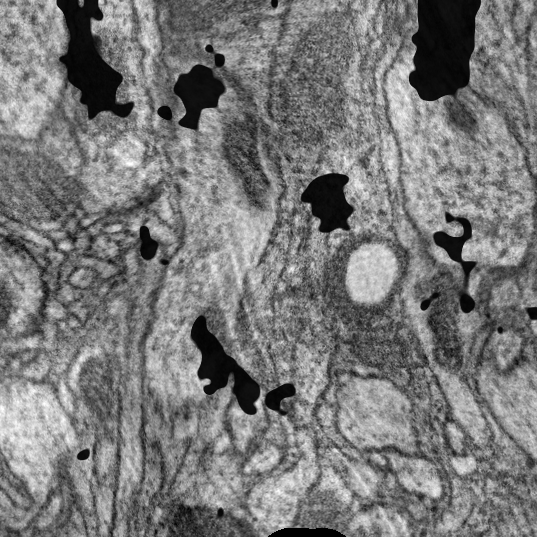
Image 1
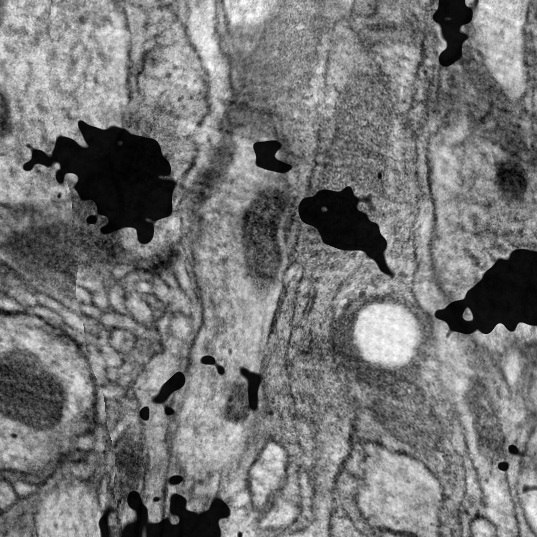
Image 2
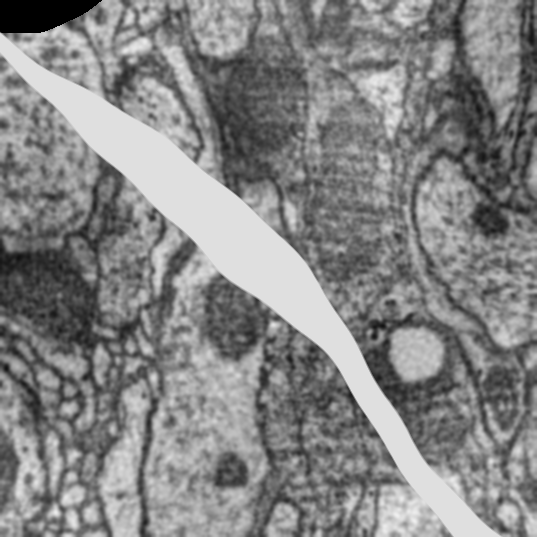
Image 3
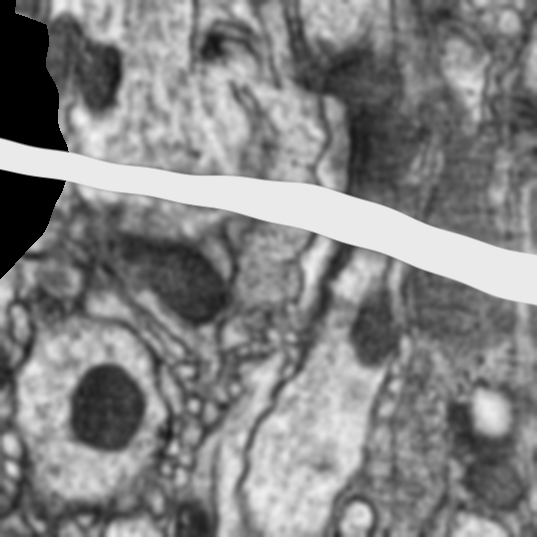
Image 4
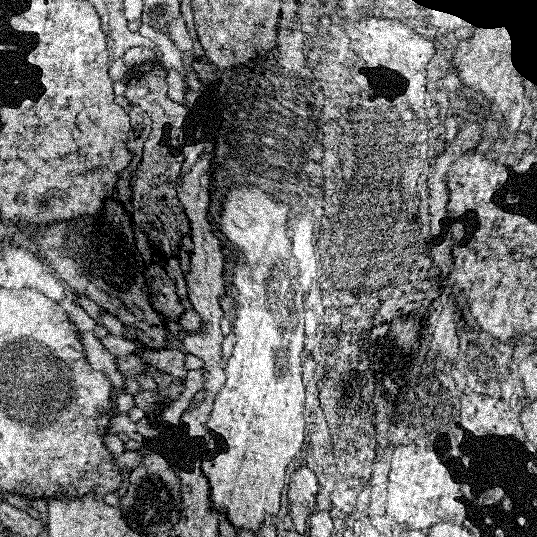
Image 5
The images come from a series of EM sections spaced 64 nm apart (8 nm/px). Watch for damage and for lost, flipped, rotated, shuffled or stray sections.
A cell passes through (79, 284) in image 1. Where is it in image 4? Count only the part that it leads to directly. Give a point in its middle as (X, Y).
(185, 288)

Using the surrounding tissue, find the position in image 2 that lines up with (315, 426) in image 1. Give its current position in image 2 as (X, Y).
(332, 494)

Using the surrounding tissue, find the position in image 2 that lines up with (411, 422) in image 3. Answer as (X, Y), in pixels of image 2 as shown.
(380, 401)

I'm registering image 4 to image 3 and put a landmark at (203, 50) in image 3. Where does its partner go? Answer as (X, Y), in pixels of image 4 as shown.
(308, 30)

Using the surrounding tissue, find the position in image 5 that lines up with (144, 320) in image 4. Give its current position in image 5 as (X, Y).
(60, 288)

